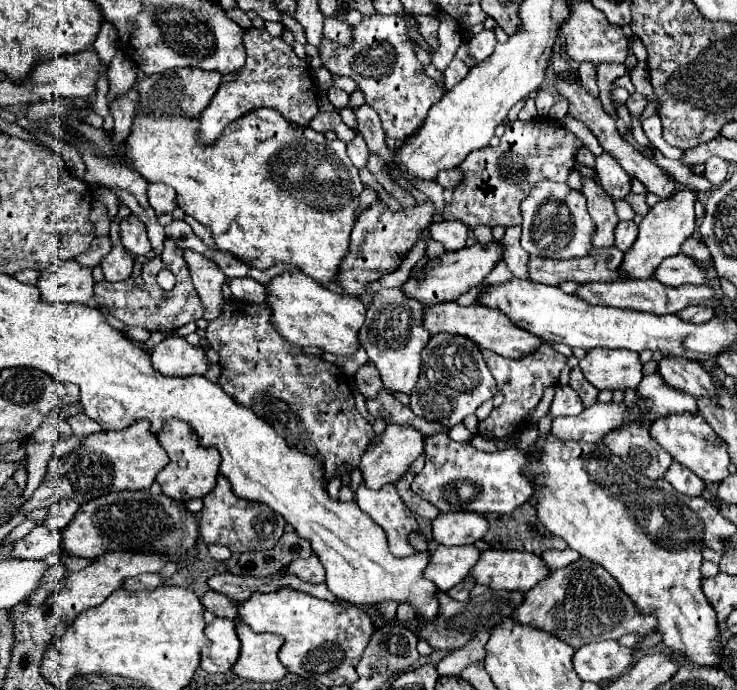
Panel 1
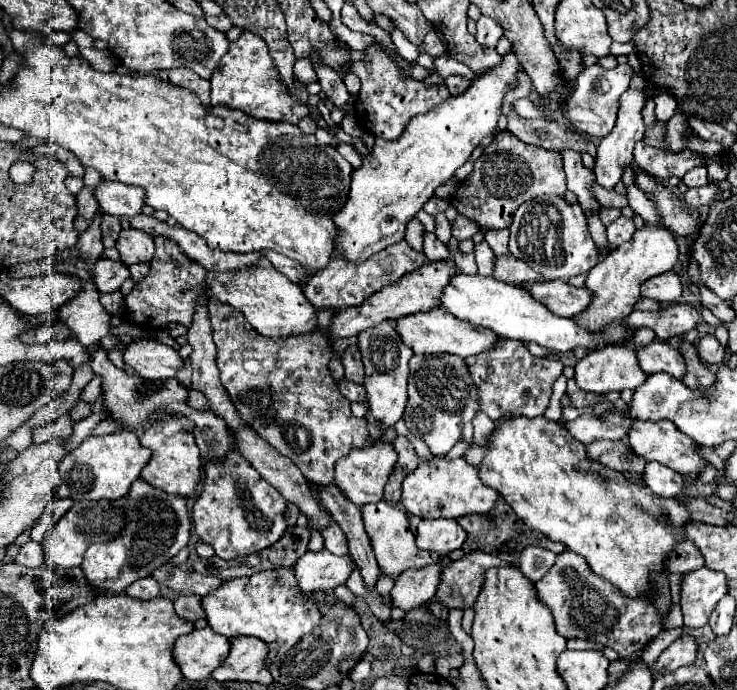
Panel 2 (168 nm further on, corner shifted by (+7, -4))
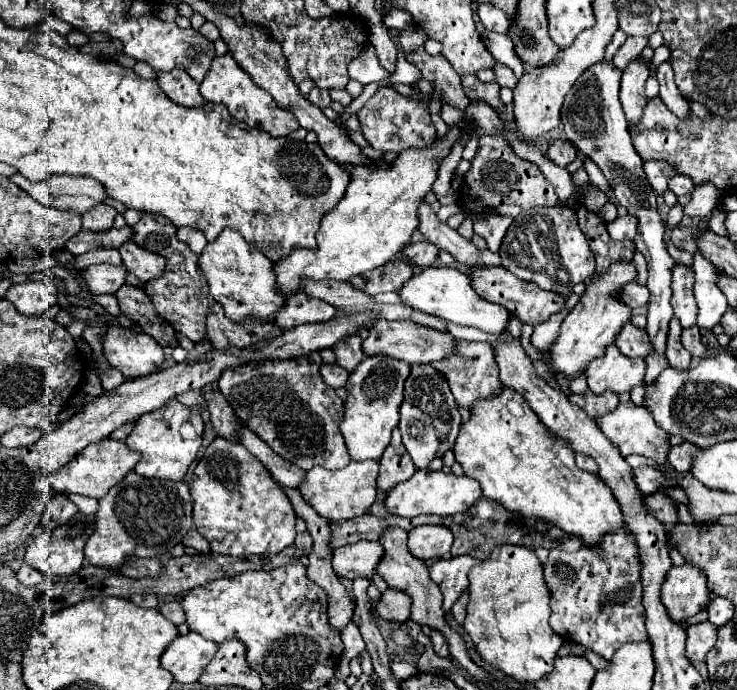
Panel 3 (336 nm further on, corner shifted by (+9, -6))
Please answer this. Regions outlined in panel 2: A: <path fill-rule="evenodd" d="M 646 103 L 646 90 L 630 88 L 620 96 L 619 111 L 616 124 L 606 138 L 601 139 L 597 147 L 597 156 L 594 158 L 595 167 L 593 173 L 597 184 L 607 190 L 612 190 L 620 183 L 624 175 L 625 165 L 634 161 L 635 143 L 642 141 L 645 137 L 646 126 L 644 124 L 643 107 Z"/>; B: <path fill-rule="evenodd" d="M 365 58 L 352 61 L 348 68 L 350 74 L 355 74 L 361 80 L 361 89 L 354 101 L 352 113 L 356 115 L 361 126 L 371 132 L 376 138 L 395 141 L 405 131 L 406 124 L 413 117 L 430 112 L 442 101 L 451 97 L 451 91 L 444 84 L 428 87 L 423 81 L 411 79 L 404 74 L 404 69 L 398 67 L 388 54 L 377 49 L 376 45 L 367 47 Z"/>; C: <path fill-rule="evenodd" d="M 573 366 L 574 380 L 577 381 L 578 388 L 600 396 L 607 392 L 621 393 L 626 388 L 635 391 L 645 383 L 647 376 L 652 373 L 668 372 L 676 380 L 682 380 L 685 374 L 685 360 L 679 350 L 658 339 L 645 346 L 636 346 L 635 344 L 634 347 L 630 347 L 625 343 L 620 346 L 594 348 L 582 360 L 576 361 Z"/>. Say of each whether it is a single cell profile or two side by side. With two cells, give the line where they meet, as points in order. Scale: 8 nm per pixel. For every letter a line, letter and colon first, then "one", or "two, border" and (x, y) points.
A: one
B: one
C: two, border (634, 347), (633, 351), (638, 366), (648, 374)

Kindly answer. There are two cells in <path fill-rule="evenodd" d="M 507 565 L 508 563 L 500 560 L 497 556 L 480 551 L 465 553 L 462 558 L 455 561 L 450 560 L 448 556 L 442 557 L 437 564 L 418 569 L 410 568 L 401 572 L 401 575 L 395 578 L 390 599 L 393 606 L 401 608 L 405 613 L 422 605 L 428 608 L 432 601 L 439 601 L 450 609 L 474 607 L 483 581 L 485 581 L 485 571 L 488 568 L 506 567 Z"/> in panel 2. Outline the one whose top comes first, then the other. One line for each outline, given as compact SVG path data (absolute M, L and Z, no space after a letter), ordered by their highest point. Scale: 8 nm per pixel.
M486 552L465 553L462 558L443 566L436 593L424 606L428 608L432 601L439 601L450 609L474 607L485 581L485 571L507 565L497 556Z
M448 556L442 557L437 564L424 568L410 568L395 578L390 599L393 606L401 608L405 613L425 605L432 600L439 586L441 570L445 564L452 562Z

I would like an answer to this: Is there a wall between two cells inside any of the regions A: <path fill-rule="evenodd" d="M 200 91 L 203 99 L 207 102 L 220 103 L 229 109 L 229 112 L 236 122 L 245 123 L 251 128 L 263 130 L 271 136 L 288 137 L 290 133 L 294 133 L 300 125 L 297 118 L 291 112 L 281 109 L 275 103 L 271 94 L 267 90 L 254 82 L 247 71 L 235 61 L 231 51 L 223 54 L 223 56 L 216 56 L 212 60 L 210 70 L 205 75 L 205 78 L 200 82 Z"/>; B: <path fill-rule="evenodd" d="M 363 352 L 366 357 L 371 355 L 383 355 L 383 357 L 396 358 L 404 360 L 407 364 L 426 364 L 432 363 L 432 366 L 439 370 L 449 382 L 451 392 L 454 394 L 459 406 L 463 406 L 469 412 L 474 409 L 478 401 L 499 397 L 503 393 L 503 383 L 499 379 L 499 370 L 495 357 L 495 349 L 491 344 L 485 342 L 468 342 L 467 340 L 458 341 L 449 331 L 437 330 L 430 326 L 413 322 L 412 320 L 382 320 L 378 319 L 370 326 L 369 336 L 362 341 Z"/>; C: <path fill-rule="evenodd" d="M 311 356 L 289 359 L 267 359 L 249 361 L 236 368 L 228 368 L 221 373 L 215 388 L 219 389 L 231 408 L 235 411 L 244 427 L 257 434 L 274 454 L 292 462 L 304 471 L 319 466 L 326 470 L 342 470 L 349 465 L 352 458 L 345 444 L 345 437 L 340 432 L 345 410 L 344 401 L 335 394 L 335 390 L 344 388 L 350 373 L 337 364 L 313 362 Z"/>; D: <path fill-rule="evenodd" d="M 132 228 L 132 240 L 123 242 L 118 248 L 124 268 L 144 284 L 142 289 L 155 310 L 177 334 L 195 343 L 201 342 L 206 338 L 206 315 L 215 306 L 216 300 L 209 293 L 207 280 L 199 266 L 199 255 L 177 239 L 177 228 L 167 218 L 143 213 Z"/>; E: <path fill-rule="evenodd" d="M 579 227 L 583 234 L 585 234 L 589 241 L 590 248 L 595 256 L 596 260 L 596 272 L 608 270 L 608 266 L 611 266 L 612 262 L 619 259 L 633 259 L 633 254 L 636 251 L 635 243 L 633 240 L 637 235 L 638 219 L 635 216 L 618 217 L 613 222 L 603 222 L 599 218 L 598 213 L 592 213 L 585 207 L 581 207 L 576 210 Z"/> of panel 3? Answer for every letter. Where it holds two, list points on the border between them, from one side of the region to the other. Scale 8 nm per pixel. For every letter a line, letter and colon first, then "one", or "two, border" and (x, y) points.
A: one
B: two, border (458, 341), (450, 355), (432, 363)
C: two, border (322, 363), (319, 368), (320, 375), (334, 390)
D: two, border (132, 241), (159, 253), (165, 260), (163, 269), (158, 276), (143, 283)
E: two, border (606, 223), (606, 231), (612, 239), (624, 240), (628, 238), (632, 240)

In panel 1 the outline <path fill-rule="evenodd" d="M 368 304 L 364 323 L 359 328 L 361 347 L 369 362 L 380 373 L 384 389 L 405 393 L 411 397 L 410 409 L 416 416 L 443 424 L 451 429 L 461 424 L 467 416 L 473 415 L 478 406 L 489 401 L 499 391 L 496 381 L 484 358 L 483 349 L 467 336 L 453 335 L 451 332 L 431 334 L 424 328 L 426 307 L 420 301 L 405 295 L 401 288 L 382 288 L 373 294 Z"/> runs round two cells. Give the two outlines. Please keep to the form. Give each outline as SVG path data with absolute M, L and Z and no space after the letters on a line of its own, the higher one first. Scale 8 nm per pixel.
M382 288L373 294L368 304L364 323L359 328L361 347L369 362L380 373L384 389L410 395L421 372L421 352L430 341L431 332L424 328L426 307L420 301L405 295L401 288Z
M451 332L431 334L427 347L421 352L421 372L418 383L409 395L411 412L451 429L461 424L467 416L473 415L483 402L492 399L499 389L483 358L482 351L483 349L467 336L453 335Z

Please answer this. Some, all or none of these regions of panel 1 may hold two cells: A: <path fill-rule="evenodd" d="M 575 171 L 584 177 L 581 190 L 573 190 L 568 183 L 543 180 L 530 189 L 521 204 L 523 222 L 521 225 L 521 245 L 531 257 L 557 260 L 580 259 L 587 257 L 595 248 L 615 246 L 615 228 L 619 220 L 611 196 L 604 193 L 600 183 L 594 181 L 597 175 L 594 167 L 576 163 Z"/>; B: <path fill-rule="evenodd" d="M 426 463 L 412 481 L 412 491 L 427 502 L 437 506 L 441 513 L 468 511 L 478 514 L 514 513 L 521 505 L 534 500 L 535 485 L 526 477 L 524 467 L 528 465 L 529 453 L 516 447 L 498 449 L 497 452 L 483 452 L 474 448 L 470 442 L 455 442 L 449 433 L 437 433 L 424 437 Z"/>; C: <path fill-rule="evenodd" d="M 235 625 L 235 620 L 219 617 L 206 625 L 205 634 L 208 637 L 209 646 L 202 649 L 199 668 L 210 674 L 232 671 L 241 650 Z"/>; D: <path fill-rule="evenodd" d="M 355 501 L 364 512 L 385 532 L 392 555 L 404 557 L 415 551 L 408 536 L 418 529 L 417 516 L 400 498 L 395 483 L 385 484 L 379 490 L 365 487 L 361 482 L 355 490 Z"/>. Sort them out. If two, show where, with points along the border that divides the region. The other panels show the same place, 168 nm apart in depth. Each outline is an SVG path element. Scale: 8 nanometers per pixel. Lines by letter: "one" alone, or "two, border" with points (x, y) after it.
A: two, border (580, 191), (585, 198), (586, 209), (594, 227), (590, 236), (593, 248)
B: one
C: one
D: one

